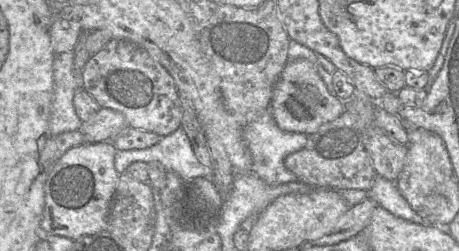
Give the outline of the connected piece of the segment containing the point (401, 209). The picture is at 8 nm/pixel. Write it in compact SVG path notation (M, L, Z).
M376 176L368 197L378 206L386 209L394 216L419 225L427 225L427 221L419 216L399 192L396 182Z

